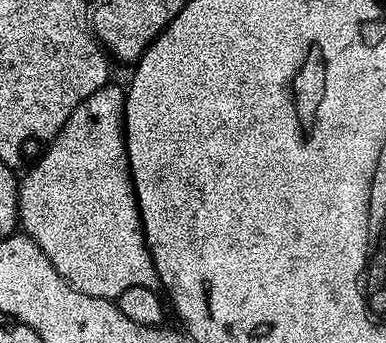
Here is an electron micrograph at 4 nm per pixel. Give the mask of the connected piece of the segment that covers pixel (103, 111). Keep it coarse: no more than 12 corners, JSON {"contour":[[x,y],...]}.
{"contour":[[125,89],[70,114],[19,181],[54,270],[115,301],[156,288]]}

